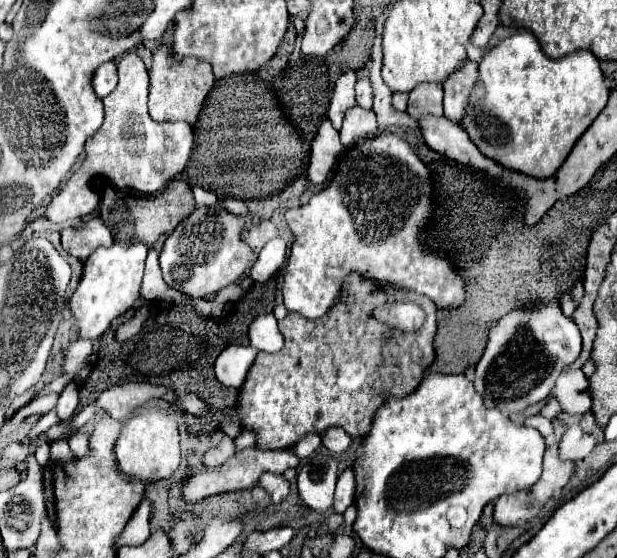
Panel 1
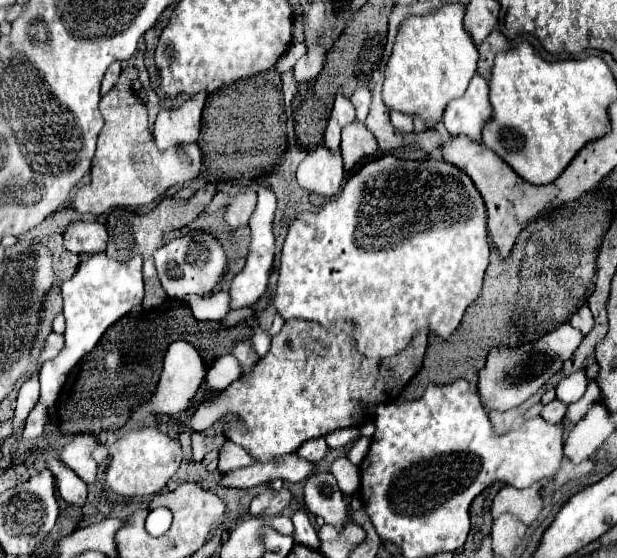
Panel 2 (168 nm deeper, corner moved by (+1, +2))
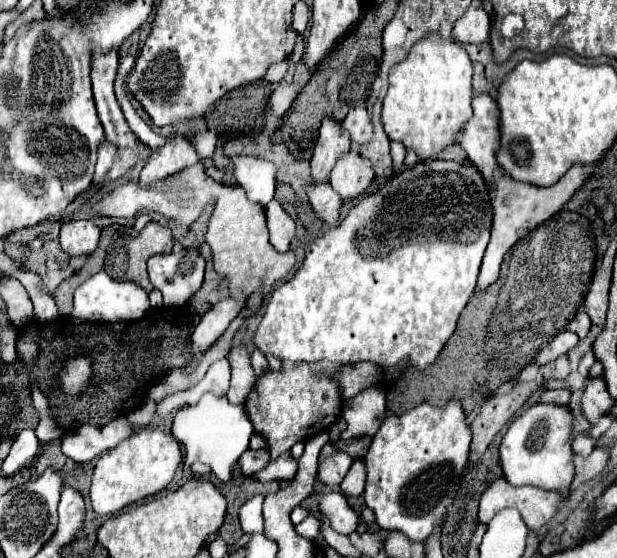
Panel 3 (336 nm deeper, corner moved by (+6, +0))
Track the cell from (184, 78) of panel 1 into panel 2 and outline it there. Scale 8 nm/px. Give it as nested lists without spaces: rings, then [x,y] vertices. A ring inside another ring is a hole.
[[[197,93],[191,97],[191,101],[183,103],[177,109],[159,111],[153,131],[159,151],[167,151],[175,145],[197,143],[201,133],[201,111],[205,99],[207,99],[205,93]]]

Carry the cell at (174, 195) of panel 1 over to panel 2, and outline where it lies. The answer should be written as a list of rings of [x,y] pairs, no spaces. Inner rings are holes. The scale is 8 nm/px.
[[[199,189],[191,199],[187,201],[175,201],[171,197],[163,199],[161,205],[157,205],[153,211],[145,213],[145,215],[135,215],[131,211],[125,209],[117,209],[109,215],[107,219],[107,231],[109,231],[109,245],[107,245],[107,255],[115,257],[117,261],[125,261],[131,259],[133,255],[141,255],[143,257],[143,275],[145,275],[145,301],[143,307],[145,309],[153,309],[159,307],[161,301],[165,301],[165,291],[159,283],[159,277],[155,273],[155,263],[153,263],[153,253],[163,247],[163,235],[173,231],[173,229],[183,229],[187,223],[191,223],[205,207],[207,203],[213,199],[213,191],[207,189]]]

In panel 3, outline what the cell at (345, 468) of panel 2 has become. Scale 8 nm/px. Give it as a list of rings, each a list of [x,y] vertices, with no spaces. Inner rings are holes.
[[[290,453],[280,455],[276,461],[270,461],[262,471],[252,475],[256,481],[292,481],[296,477],[298,463],[292,459]]]

